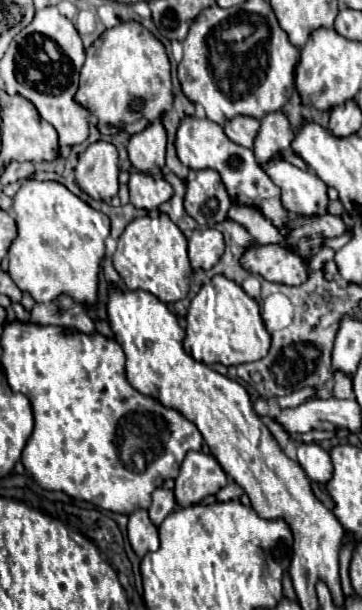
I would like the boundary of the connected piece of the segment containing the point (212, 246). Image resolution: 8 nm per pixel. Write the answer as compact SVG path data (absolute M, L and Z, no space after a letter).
M214 228L206 230L194 230L194 234L188 240L188 256L192 268L208 270L212 268L224 252L224 240L222 234Z

